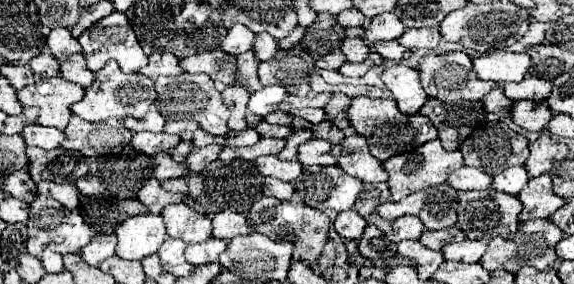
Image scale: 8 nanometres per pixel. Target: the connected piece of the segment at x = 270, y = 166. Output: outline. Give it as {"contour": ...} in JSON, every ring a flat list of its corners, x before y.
{"contour":[[259,156,255,160,257,164,257,170,263,174,263,176,273,176,273,178,279,178,283,182,291,182,295,180,301,170,303,170,303,164,297,162,297,160,279,160,277,156]]}

